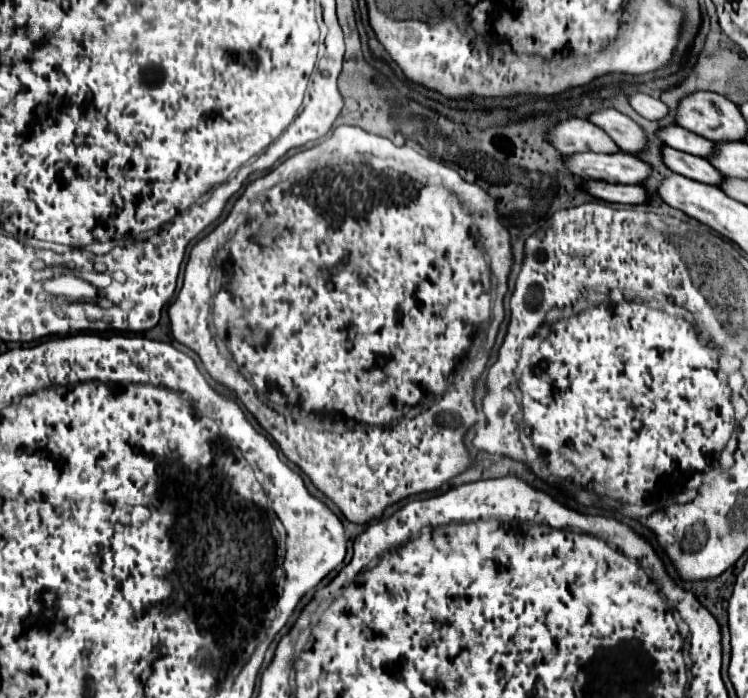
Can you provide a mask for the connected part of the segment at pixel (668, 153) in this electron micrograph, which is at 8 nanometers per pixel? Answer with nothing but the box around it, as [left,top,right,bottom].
[664,147,724,187]

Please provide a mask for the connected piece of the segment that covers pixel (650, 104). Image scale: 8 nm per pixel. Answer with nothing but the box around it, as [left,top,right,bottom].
[630,93,668,121]

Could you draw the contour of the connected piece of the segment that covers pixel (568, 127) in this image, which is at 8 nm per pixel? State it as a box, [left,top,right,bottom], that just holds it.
[548,119,620,157]

